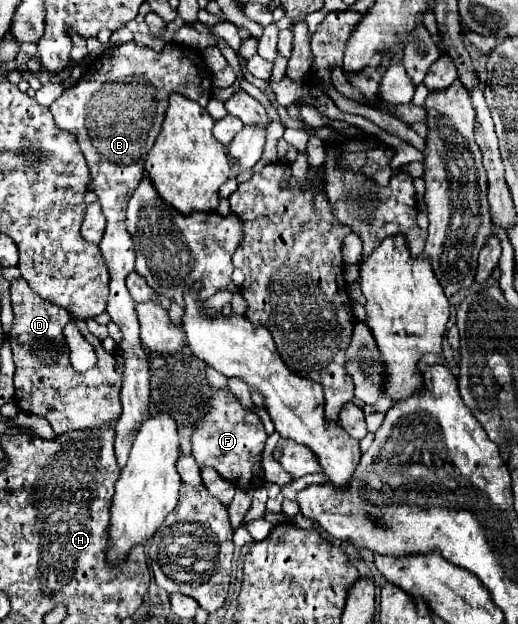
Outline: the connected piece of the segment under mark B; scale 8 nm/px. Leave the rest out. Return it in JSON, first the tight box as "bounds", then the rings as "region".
{"bounds":[51,42,211,468],"region":[[[127,42],[121,46],[111,46],[107,48],[101,56],[97,56],[89,70],[81,76],[81,80],[67,88],[63,92],[63,96],[59,96],[51,106],[51,114],[55,118],[55,122],[59,124],[59,128],[69,130],[77,136],[81,152],[87,160],[89,172],[91,172],[91,184],[89,190],[93,190],[99,196],[99,202],[103,206],[103,214],[107,218],[107,228],[103,234],[103,240],[99,244],[107,266],[109,266],[109,274],[111,274],[111,282],[109,282],[109,304],[107,304],[107,312],[111,316],[111,320],[121,328],[123,332],[123,342],[119,344],[123,348],[123,352],[127,352],[127,364],[125,364],[125,376],[123,376],[123,386],[121,386],[121,404],[123,404],[123,412],[115,424],[117,430],[117,440],[115,440],[115,456],[117,456],[117,464],[119,468],[123,468],[127,464],[129,458],[129,450],[133,444],[133,438],[137,434],[137,428],[149,420],[149,360],[143,352],[141,340],[139,340],[139,322],[135,320],[135,304],[133,298],[129,296],[127,288],[125,288],[125,278],[127,274],[133,270],[135,266],[135,252],[133,252],[133,242],[131,242],[131,234],[125,228],[125,208],[127,202],[131,198],[131,194],[137,190],[139,182],[143,180],[143,160],[147,156],[147,152],[151,150],[155,138],[161,132],[161,124],[165,120],[165,112],[169,106],[169,94],[179,92],[189,100],[195,100],[199,106],[207,106],[209,98],[211,98],[211,70],[207,68],[201,52],[197,50],[189,50],[177,44],[165,44],[163,50],[155,52],[153,48],[135,44],[135,42]]]}

